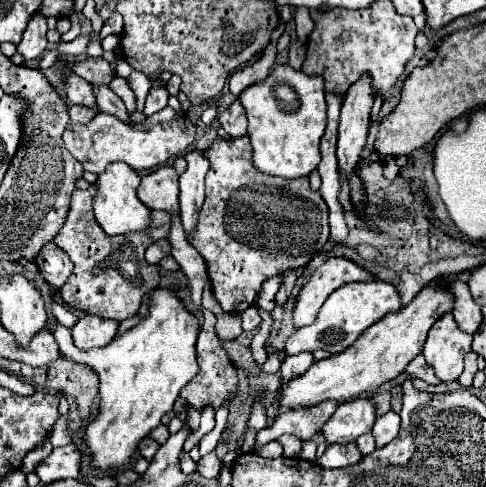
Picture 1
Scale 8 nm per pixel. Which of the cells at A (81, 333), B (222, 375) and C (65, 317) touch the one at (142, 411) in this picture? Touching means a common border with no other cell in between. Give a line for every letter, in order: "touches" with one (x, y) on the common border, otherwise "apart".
A: touches (87, 349)
B: touches (196, 362)
C: touches (62, 323)

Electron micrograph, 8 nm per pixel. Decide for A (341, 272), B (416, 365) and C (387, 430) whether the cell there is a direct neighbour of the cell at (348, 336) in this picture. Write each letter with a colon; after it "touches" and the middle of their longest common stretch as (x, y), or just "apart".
A: touches (329, 295)
B: apart
C: apart

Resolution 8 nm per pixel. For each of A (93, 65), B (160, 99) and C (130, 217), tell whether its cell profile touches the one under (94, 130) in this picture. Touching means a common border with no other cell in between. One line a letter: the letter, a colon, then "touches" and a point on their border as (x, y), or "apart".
A: apart
B: touches (157, 111)
C: touches (119, 161)

